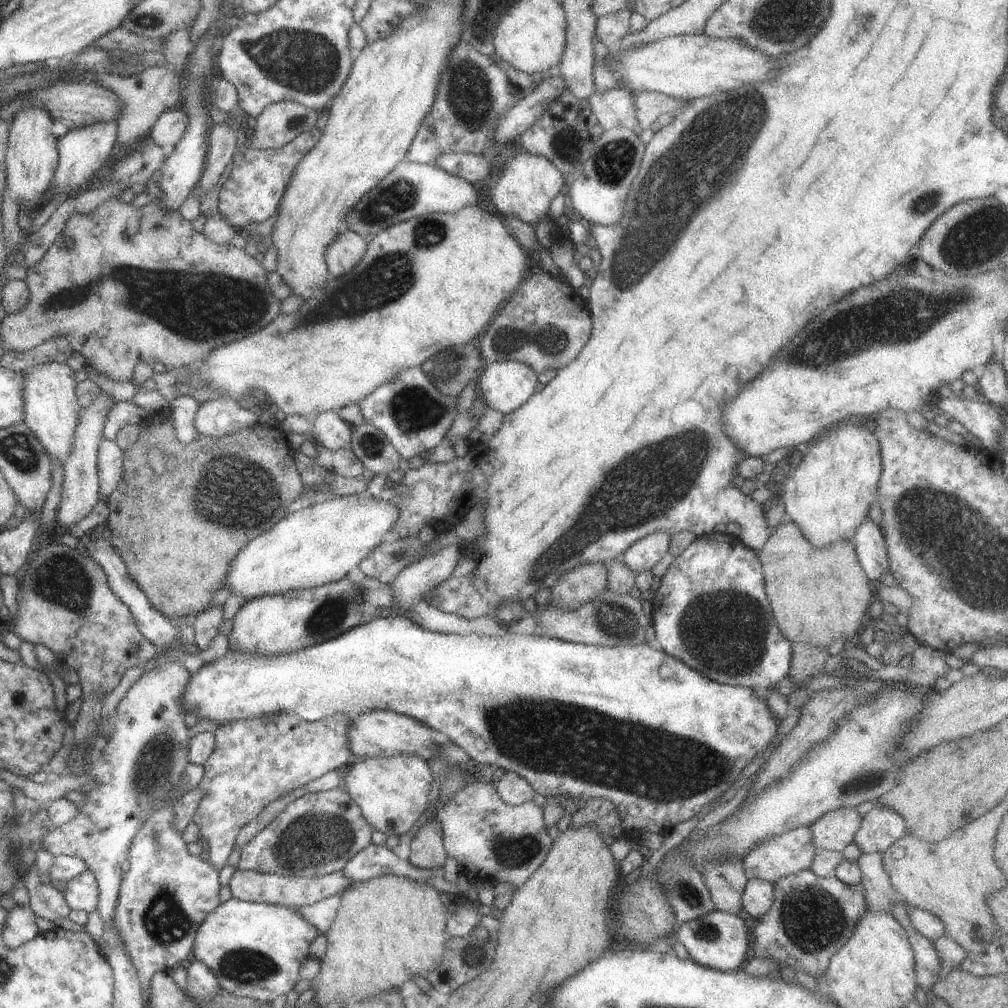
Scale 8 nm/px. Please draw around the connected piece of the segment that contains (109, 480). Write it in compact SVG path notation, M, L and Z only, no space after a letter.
M113 439L100 440L97 446L96 470L98 498L105 501L110 492L119 484L122 474L122 450Z

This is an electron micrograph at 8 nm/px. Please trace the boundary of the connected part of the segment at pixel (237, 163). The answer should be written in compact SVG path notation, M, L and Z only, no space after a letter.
M315 127L277 148L258 149L245 143L236 146L225 175L221 179L217 196L217 211L223 216L223 220L227 220L227 224L241 231L241 227L246 224L252 222L257 224L273 216L291 178L291 172L295 170L299 160L315 146L320 136L321 129Z

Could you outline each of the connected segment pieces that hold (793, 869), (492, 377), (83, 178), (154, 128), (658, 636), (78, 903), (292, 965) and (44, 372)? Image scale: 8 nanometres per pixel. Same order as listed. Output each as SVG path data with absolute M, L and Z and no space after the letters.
M799 826L793 830L786 830L783 834L771 836L769 840L763 840L755 844L743 857L743 870L747 879L759 879L774 883L785 876L793 876L802 870L811 868L811 860L815 858L818 849L811 844L811 832L809 826Z
M517 361L485 363L475 377L476 395L487 408L507 414L535 392L537 375Z
M99 120L95 124L83 124L79 128L69 128L69 130L56 139L57 164L53 170L53 178L49 182L48 200L52 196L61 194L72 194L85 184L89 178L98 175L101 168L107 164L114 155L116 146L116 120Z
M173 107L163 111L151 125L147 136L160 147L173 148L187 128L187 116L180 107Z
M714 533L702 534L696 537L679 555L673 558L672 562L666 569L665 573L661 577L660 586L657 588L653 596L653 606L648 608L649 619L651 620L650 626L654 630L655 639L651 644L663 652L666 652L669 656L676 658L686 664L689 668L696 670L699 674L719 683L741 686L751 689L764 688L765 690L771 690L774 688L777 682L783 682L789 675L789 662L791 660L791 644L790 640L787 640L775 626L773 622L773 616L771 616L771 610L769 610L769 604L767 604L767 598L765 598L765 592L763 592L763 579L760 570L760 564L757 560L757 551L753 548L747 548L740 542L739 537L727 535L726 533Z
M89 869L83 870L79 876L65 883L63 893L65 904L70 910L79 910L89 914L97 904L97 886Z
M229 898L213 908L195 930L190 959L205 964L224 992L266 1003L279 994L286 995L293 988L299 980L297 972L303 960L310 958L309 944L317 935L315 926L309 924L295 908Z
M47 362L39 364L23 371L23 421L27 428L35 434L43 450L51 460L57 460L63 464L67 460L67 452L71 452L71 438L75 436L75 424L81 410L75 398L75 378L73 370L69 369L65 363Z

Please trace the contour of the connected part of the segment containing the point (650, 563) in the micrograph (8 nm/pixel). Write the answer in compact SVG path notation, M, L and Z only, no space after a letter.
M652 532L631 544L623 552L623 564L635 574L640 570L651 570L661 556L667 552L669 537L665 532Z

